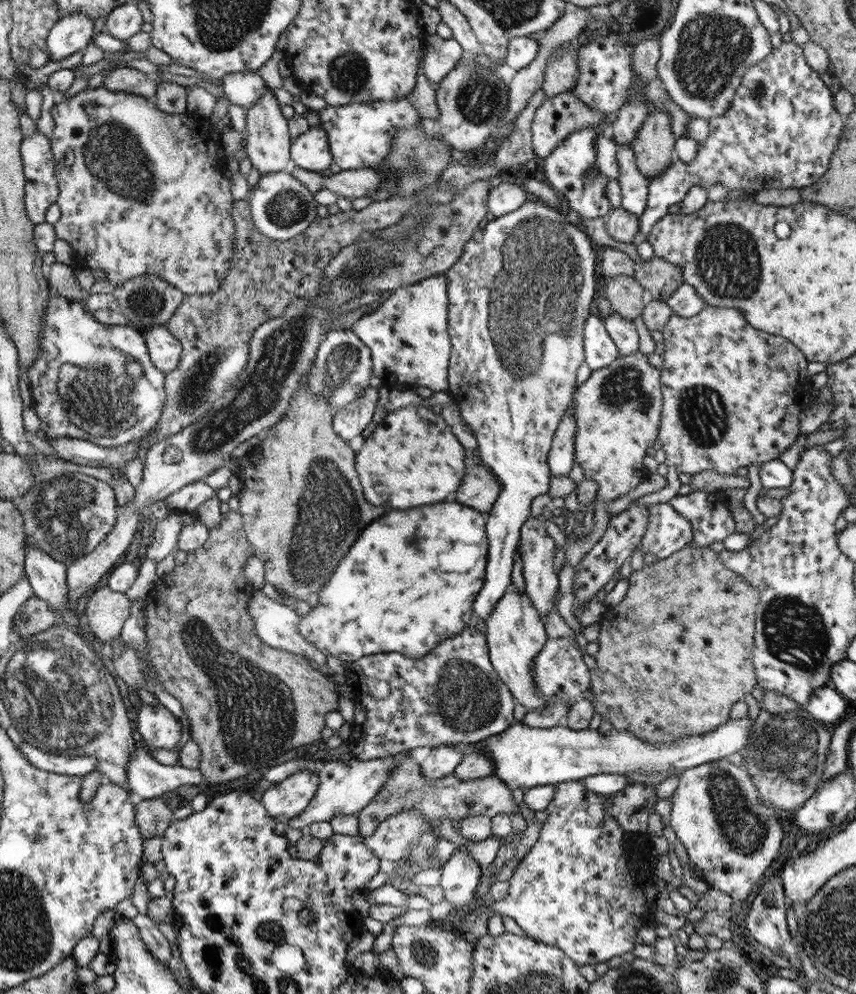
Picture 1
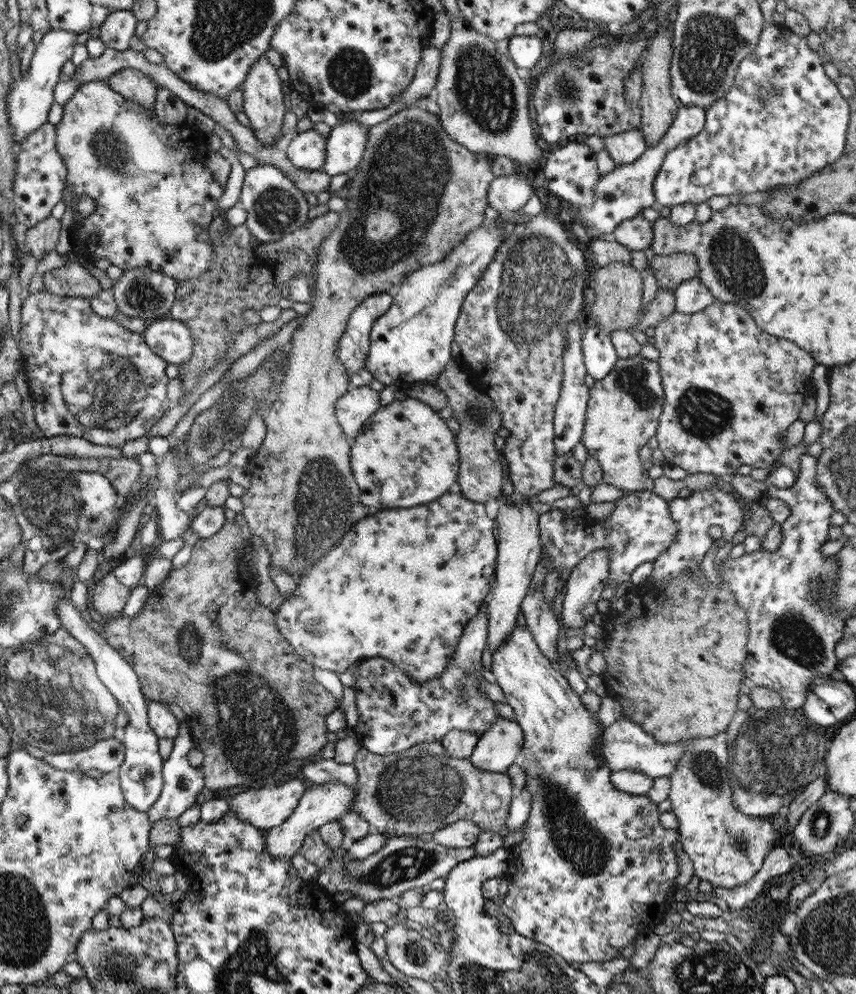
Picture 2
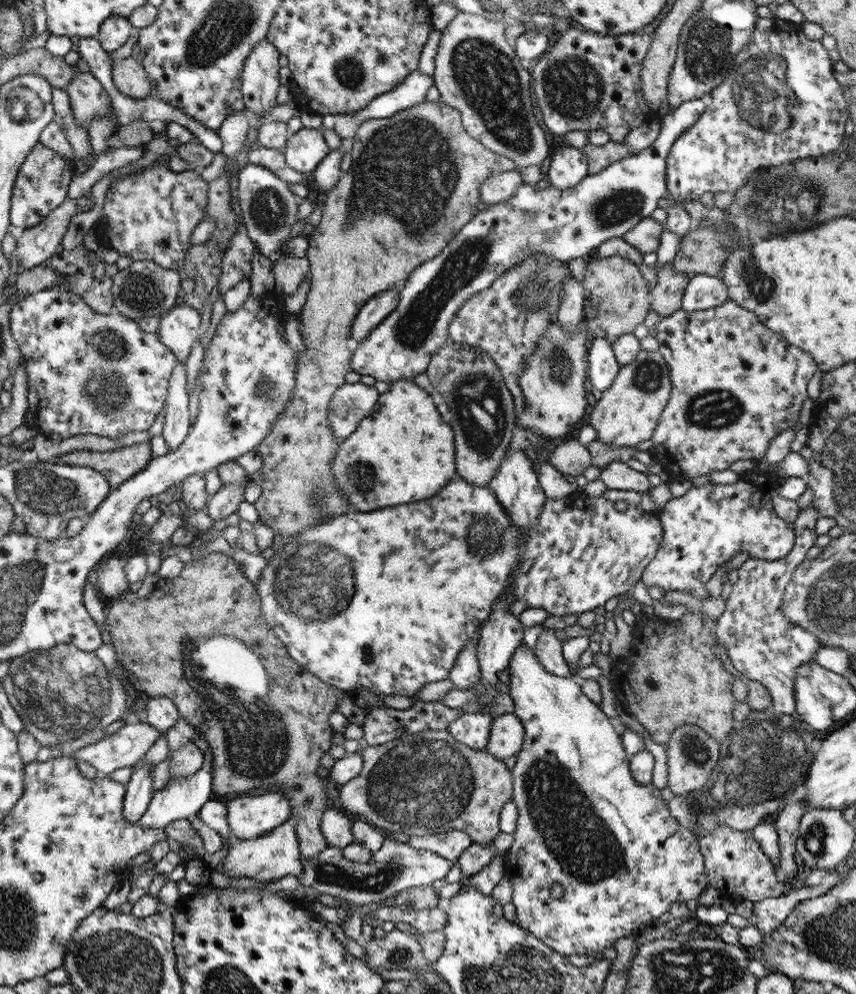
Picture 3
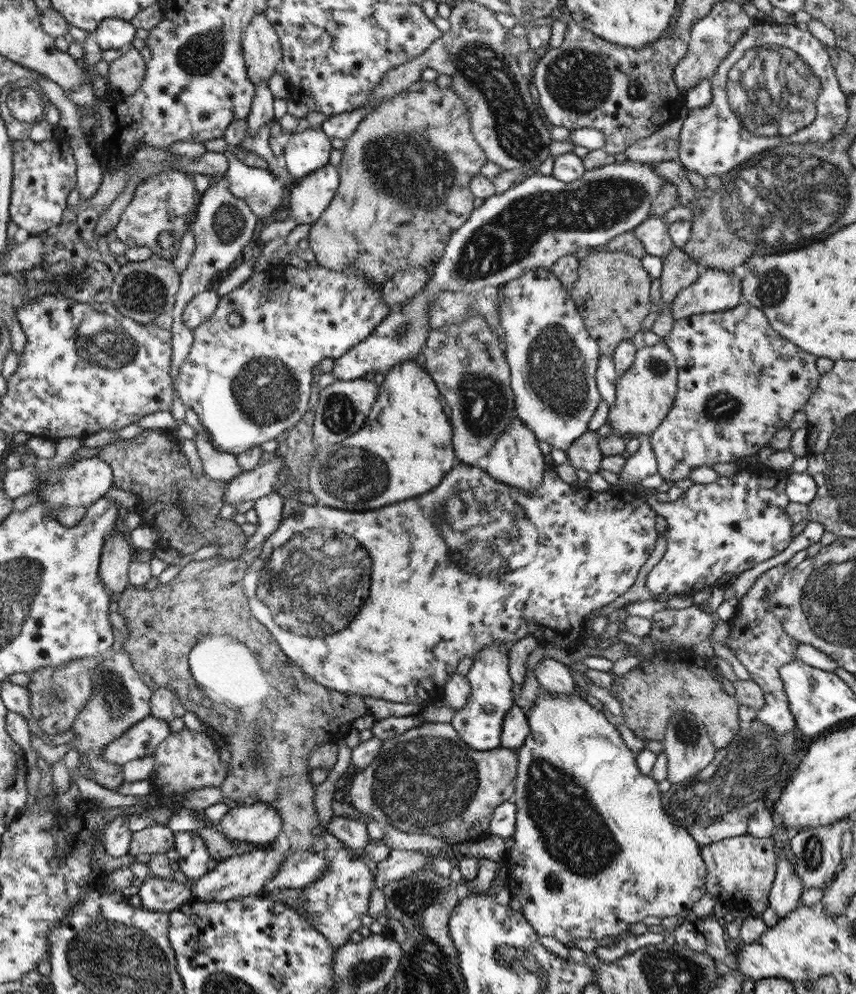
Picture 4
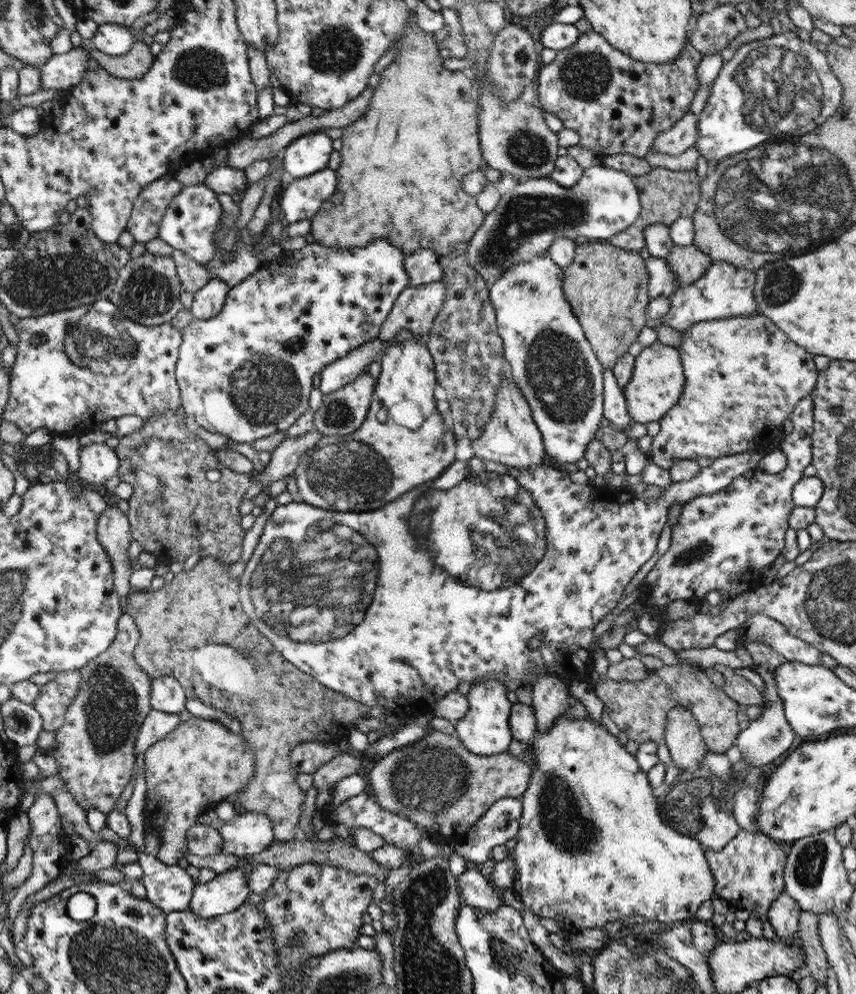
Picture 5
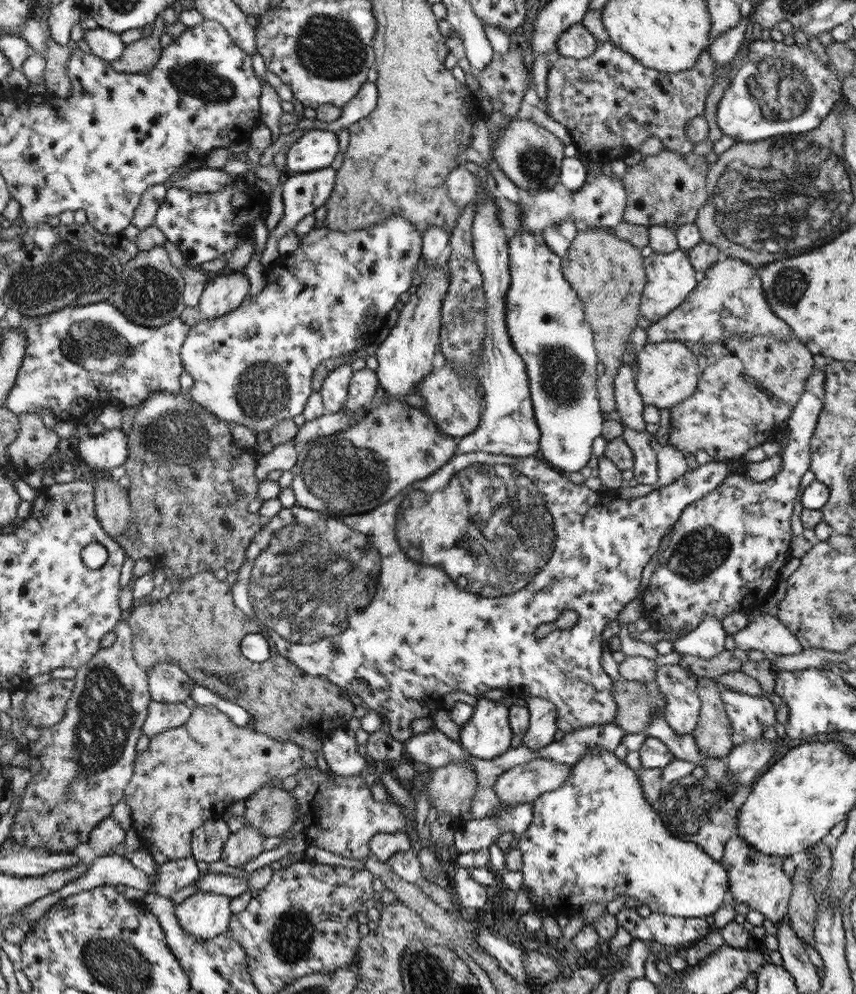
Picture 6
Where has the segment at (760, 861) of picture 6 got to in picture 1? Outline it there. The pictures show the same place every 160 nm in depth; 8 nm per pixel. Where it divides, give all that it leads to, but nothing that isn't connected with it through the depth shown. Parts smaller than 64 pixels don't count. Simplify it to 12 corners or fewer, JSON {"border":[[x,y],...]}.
{"border":[[745,768],[680,773],[670,826],[709,887],[744,901],[783,832]]}

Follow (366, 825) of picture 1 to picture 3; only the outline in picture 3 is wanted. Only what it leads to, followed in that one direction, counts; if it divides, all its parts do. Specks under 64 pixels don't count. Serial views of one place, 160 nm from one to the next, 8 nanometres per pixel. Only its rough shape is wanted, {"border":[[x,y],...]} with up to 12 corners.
{"border":[[447,730],[361,747],[344,814],[414,837],[500,833],[503,760]]}

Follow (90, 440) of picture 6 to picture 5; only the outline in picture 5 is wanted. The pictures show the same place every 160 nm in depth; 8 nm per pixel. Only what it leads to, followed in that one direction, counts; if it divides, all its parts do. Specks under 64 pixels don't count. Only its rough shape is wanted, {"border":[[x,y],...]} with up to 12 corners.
{"border":[[106,443],[79,450],[77,470],[84,484],[105,484],[121,462]]}

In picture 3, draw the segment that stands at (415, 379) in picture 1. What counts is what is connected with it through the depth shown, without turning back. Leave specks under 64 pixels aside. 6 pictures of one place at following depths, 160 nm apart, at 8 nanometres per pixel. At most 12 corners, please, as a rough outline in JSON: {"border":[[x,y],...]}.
{"border":[[680,103],[648,149],[488,205],[399,285],[350,370],[426,373],[460,307],[526,257],[588,259],[666,198]]}

